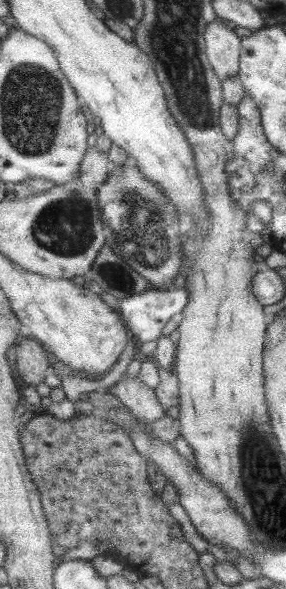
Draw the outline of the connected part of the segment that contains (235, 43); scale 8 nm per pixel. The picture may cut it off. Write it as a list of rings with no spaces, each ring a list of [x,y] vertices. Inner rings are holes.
[[[216,17],[211,25],[208,25],[207,45],[212,67],[223,82],[234,75],[239,75],[243,39],[234,29],[222,23],[220,17]]]

